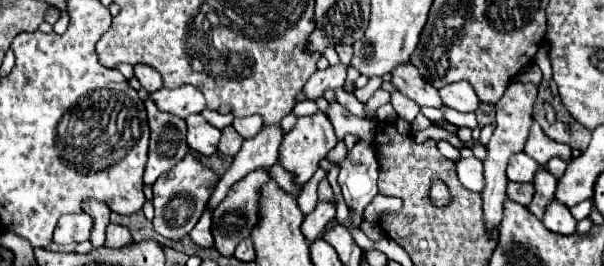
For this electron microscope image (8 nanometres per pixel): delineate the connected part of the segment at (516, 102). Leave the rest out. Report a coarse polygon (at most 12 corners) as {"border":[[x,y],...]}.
{"border":[[512,82],[496,104],[482,160],[486,230],[498,230],[506,164],[524,150],[536,84]]}

